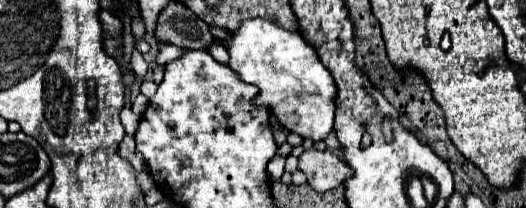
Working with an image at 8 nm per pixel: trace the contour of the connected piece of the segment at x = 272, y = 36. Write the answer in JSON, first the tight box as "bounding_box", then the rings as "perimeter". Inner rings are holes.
{"bounding_box":[225,18,335,142],"perimeter":[[[265,18],[243,20],[237,32],[231,32],[225,40],[229,52],[229,68],[247,82],[259,88],[255,104],[269,106],[279,122],[313,142],[325,140],[333,132],[335,118],[335,84],[329,70],[321,64],[315,48],[307,44],[301,32],[291,32]]]}

